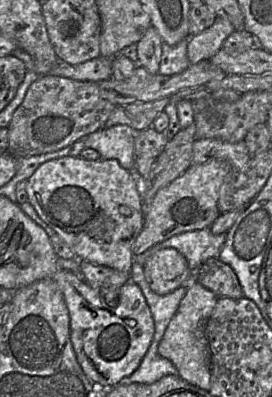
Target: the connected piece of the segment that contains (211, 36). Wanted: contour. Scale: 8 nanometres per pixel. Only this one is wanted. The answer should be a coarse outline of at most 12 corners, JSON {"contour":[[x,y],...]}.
{"contour":[[216,17],[212,26],[190,38],[190,64],[210,61],[236,30]]}

